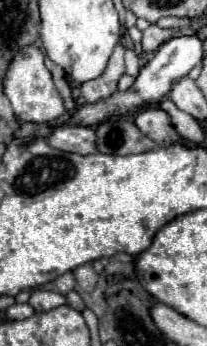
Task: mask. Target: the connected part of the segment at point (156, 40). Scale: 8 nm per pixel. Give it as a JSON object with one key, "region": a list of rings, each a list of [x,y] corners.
{"region":[[[151,24],[145,32],[143,32],[143,52],[155,52],[163,42],[167,42],[173,36],[173,30],[167,28],[159,28],[155,24]]]}

